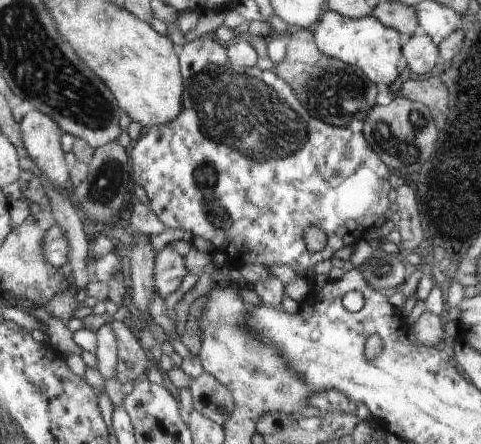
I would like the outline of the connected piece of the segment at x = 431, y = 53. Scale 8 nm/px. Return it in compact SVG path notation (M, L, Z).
M422 31L408 38L407 44L403 46L403 56L407 60L409 71L419 76L431 72L439 60L437 46L431 37Z

